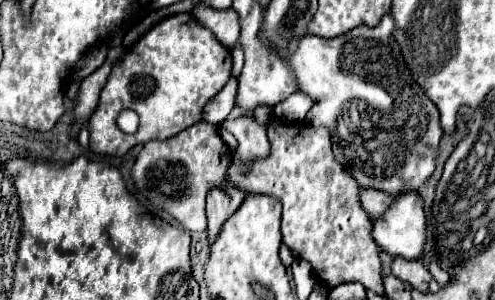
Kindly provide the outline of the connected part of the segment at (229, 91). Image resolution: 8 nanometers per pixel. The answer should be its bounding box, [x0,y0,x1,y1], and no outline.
[204,76,238,124]

